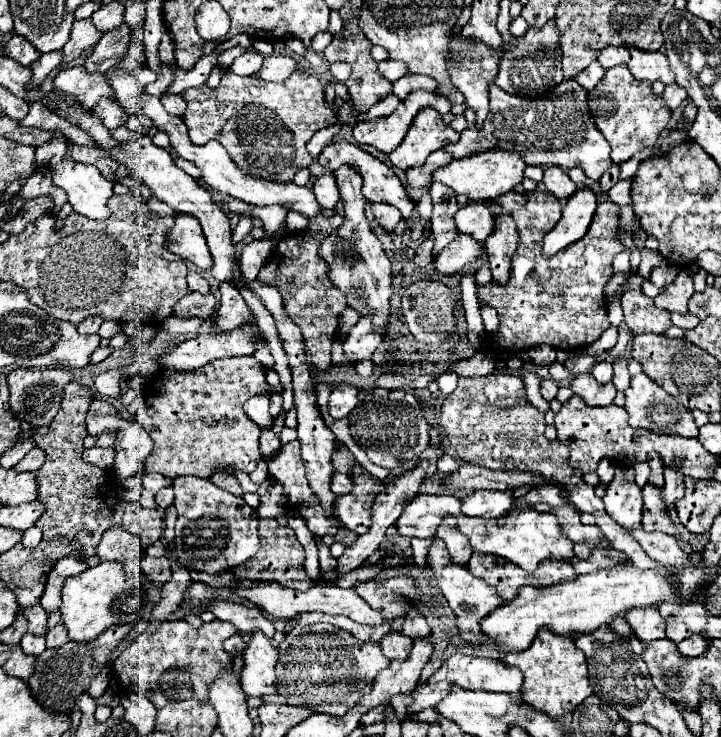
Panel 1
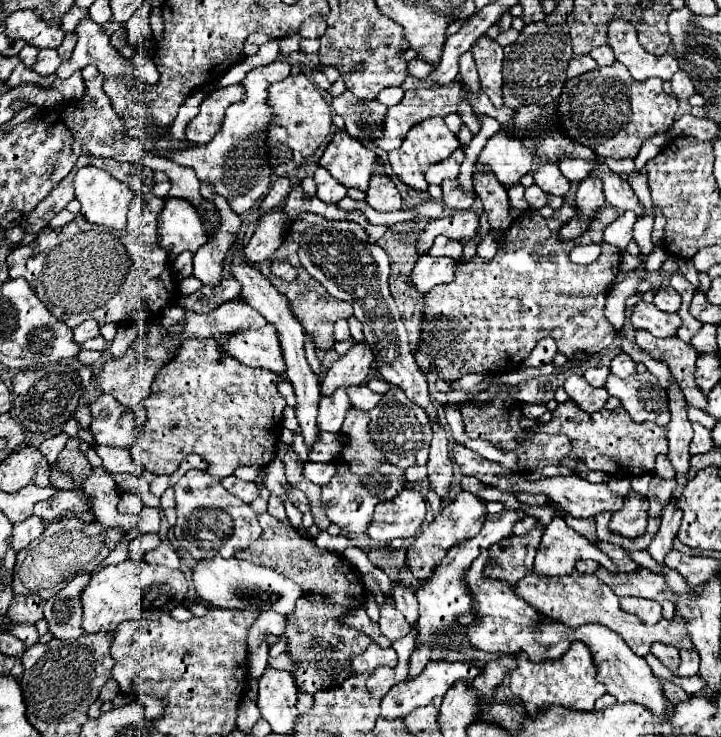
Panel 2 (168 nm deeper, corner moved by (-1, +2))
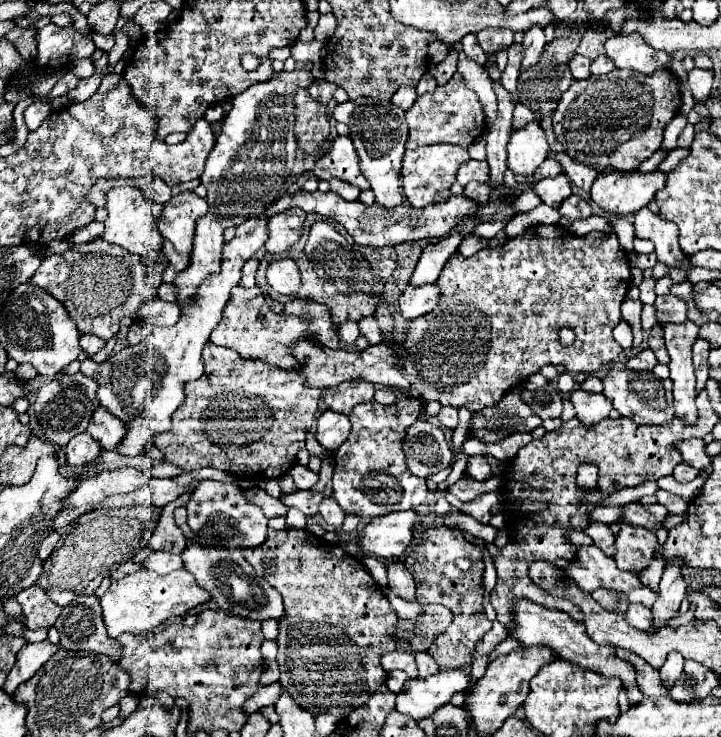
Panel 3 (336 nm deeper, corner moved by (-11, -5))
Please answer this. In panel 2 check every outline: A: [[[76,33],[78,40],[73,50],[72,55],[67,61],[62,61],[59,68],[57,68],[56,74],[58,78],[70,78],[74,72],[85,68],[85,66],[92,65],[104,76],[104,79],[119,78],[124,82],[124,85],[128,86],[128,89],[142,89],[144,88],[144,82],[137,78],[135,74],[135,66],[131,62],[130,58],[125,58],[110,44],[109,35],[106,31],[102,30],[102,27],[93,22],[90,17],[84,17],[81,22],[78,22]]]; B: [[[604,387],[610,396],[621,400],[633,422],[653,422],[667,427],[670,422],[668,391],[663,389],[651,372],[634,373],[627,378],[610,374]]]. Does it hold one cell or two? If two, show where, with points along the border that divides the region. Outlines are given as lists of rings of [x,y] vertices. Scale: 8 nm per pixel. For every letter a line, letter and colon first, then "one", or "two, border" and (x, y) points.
A: one
B: one

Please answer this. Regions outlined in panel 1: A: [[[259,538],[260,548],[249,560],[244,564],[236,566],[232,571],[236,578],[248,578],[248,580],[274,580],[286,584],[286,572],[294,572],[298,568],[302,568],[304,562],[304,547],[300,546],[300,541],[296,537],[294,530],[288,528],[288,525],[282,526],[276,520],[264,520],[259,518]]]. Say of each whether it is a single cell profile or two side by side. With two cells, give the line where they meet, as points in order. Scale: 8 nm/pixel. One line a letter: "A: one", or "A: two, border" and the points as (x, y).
A: one

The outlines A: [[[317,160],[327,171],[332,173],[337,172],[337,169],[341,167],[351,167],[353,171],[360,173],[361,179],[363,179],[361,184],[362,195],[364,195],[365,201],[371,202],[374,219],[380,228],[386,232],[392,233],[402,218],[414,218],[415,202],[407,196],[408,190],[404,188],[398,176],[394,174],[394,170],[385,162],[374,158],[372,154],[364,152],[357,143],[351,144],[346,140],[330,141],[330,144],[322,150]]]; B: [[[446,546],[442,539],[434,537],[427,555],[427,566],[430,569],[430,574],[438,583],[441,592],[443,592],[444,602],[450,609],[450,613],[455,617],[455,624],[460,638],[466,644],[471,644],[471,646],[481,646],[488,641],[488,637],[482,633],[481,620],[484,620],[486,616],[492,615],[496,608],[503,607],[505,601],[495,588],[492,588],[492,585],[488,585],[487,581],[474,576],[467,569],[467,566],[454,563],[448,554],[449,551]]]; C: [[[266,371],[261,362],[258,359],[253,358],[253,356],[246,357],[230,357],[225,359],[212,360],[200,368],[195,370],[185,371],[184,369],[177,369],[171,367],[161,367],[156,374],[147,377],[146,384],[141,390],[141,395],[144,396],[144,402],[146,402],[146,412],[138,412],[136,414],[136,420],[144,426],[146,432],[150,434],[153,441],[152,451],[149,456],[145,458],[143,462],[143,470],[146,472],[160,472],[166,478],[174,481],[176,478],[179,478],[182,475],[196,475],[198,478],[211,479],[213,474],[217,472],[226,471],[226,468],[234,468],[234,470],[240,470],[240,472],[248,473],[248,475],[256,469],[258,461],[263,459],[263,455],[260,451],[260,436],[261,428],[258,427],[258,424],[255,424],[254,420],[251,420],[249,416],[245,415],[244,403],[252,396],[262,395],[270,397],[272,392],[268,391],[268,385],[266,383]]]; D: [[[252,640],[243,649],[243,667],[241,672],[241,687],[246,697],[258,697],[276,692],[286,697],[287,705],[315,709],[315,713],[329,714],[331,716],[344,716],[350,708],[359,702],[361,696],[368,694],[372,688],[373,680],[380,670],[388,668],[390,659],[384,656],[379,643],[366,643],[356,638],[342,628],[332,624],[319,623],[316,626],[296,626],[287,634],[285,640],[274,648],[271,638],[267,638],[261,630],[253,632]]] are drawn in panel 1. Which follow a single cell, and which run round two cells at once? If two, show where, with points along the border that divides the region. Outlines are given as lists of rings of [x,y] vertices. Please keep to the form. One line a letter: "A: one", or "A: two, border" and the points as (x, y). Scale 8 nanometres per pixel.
A: two, border (372, 204), (374, 202), (389, 203), (403, 217)
B: one
C: one
D: two, border (277, 648), (278, 661), (274, 668), (277, 677), (277, 691)

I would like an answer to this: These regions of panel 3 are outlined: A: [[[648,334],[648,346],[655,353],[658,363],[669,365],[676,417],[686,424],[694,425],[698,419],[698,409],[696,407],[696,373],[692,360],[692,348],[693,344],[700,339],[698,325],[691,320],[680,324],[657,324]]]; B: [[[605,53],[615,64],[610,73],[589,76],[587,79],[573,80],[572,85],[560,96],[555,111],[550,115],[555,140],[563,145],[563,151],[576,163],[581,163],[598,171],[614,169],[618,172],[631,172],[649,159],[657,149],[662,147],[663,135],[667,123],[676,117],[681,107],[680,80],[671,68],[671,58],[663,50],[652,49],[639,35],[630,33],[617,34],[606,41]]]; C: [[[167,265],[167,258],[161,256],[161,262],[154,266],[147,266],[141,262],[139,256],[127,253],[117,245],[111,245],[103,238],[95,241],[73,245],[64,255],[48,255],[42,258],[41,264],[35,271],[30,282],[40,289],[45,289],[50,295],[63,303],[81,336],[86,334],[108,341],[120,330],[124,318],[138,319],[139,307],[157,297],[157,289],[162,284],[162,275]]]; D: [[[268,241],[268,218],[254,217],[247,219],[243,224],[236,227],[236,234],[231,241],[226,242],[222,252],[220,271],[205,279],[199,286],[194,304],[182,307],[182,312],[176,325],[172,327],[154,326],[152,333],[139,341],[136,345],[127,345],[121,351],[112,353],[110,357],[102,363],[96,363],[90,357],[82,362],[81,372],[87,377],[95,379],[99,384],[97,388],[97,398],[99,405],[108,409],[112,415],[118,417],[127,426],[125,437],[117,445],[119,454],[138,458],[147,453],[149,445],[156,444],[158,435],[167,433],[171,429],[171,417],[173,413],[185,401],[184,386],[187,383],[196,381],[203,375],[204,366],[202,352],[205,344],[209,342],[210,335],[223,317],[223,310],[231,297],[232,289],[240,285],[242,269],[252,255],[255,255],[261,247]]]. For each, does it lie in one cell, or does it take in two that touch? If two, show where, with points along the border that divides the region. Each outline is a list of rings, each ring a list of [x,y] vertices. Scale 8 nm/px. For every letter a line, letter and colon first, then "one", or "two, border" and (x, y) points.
A: two, border (662, 325), (663, 344), (668, 354), (668, 364)
B: two, border (615, 68), (630, 68), (645, 75), (649, 75), (659, 68), (666, 68), (669, 71)
C: one
D: one

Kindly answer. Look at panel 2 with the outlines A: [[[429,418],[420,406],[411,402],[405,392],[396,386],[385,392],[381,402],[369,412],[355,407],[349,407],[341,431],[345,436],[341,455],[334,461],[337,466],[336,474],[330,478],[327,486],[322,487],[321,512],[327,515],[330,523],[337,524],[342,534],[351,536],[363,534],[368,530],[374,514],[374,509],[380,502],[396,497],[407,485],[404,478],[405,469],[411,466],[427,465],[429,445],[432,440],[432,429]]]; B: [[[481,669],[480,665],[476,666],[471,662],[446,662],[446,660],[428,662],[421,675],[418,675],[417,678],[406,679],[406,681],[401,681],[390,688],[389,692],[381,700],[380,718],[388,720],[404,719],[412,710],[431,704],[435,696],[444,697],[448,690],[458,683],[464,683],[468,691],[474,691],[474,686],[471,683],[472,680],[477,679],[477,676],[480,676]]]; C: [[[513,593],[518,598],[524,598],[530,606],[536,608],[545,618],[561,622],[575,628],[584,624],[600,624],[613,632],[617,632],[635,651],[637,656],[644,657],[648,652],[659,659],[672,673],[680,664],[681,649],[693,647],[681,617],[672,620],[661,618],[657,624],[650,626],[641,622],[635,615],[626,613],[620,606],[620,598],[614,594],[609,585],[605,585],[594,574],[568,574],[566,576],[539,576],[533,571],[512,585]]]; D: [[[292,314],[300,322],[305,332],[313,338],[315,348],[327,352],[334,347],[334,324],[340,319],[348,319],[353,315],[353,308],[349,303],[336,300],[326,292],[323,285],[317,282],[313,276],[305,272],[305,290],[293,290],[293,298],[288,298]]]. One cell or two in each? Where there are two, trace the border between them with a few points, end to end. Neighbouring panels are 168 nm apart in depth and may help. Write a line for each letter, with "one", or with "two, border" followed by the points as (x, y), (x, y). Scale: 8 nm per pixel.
A: two, border (368, 412), (368, 435), (372, 443), (389, 462), (397, 465), (403, 471)
B: one
C: two, border (650, 650), (654, 643), (659, 642), (672, 645), (679, 651)
D: one

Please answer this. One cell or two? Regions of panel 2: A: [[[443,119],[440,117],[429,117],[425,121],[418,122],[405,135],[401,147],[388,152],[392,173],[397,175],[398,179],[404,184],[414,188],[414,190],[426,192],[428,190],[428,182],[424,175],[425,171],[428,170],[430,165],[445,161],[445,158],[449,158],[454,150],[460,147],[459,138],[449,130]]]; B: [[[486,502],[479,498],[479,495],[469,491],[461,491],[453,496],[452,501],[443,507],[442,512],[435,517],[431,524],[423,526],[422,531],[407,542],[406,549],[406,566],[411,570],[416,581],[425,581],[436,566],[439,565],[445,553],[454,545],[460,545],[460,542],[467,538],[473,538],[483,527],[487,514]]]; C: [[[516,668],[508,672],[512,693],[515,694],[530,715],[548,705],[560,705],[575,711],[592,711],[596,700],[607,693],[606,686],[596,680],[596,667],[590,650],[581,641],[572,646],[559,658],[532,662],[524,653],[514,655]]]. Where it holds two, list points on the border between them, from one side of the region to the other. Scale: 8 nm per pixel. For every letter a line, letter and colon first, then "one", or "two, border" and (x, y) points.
A: one
B: one
C: one

